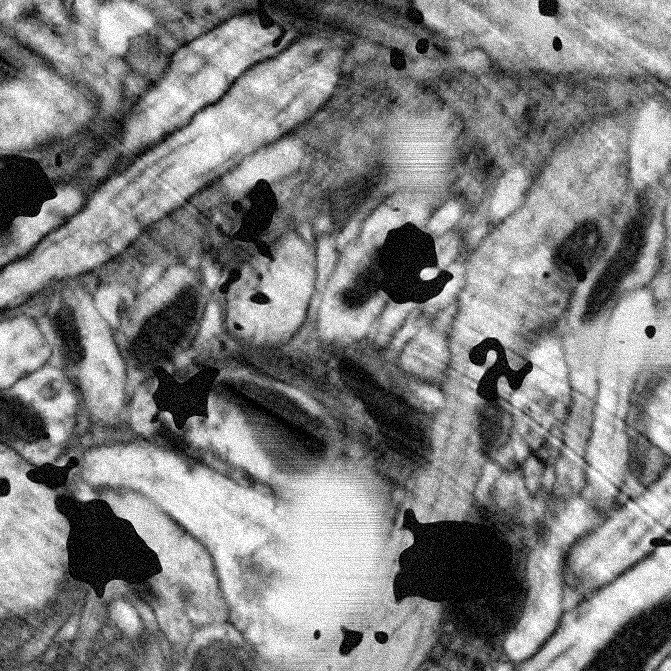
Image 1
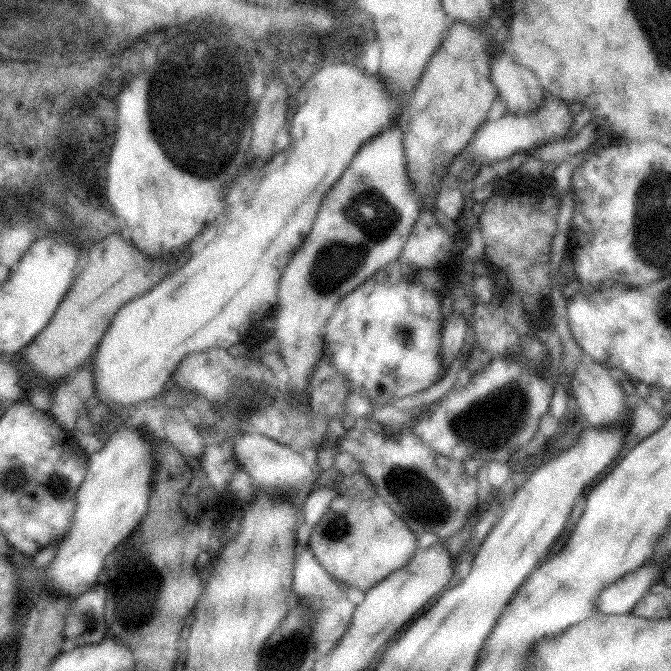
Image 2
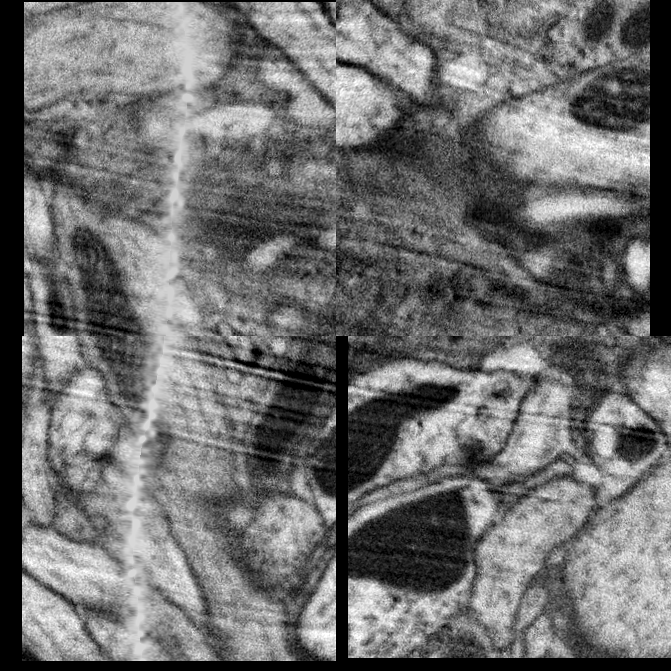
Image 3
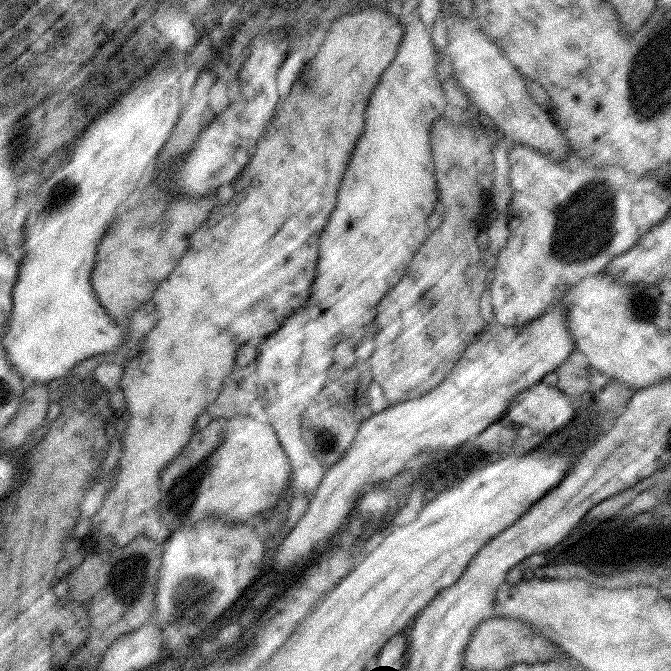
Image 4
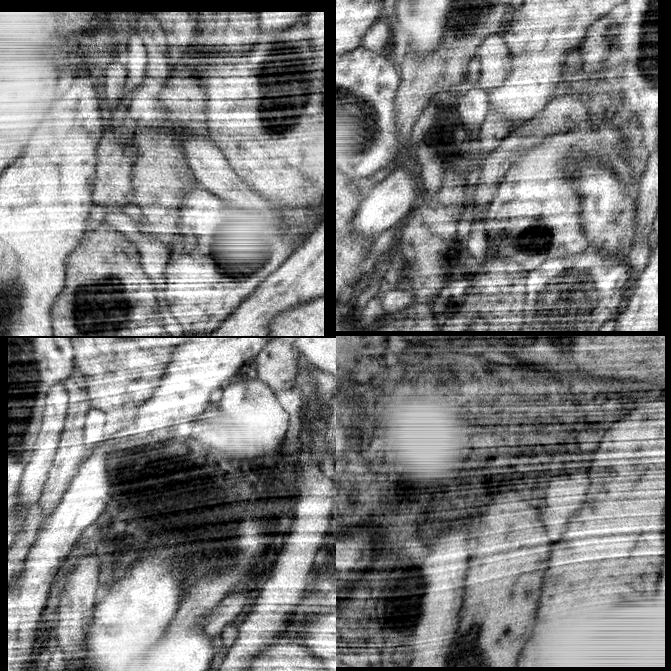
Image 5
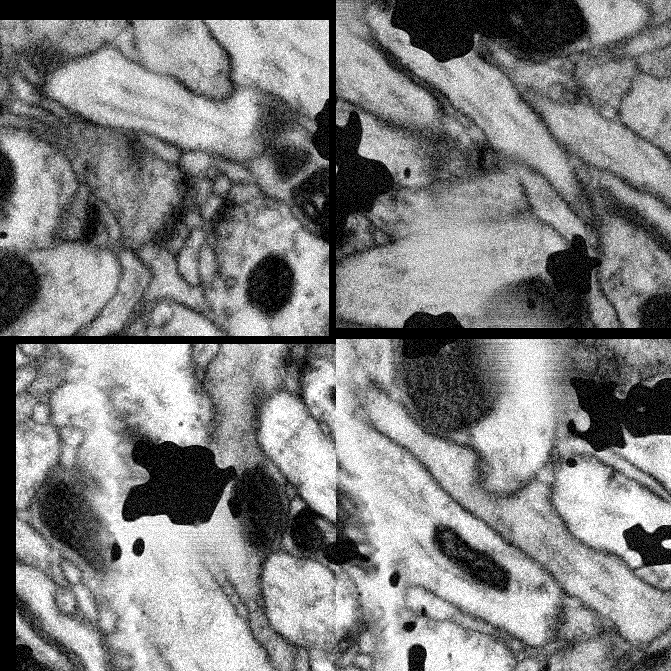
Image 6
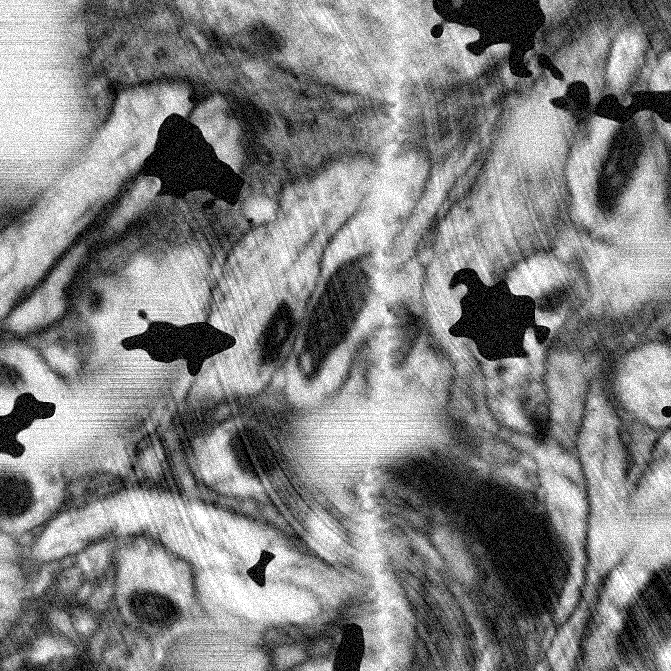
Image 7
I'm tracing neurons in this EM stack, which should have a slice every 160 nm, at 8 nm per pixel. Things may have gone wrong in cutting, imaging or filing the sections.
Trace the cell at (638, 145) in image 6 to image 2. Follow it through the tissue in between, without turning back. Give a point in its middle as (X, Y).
(387, 606)

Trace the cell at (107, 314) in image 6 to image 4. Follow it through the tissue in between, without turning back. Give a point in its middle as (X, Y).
(537, 407)

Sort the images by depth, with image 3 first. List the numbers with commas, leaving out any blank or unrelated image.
3, 1, 7, 5, 4, 2, 6

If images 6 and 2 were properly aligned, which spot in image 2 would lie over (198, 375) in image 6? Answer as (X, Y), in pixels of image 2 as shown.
(178, 444)

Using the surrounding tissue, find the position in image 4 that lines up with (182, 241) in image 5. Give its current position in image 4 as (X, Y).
(519, 233)

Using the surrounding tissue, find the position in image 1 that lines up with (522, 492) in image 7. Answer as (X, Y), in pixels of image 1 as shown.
(505, 498)

